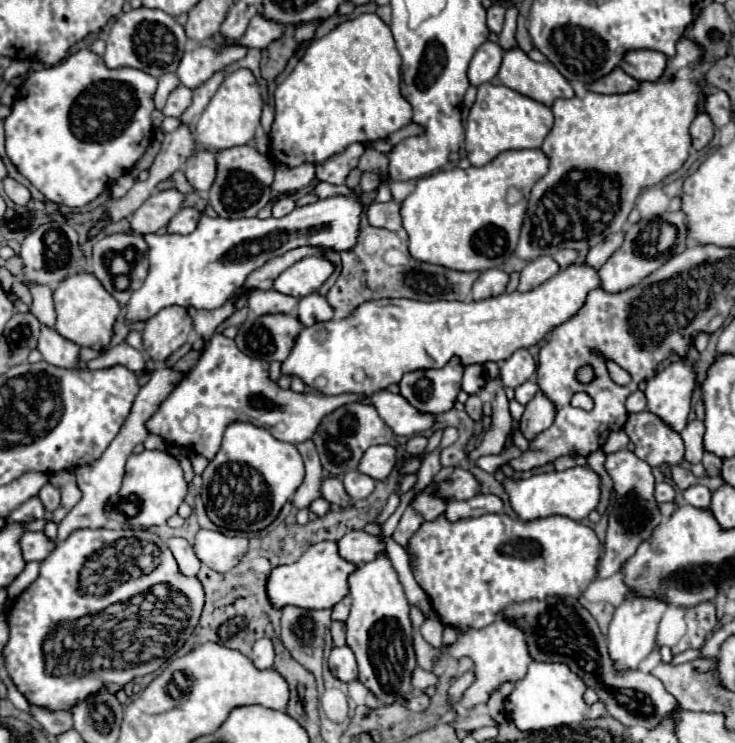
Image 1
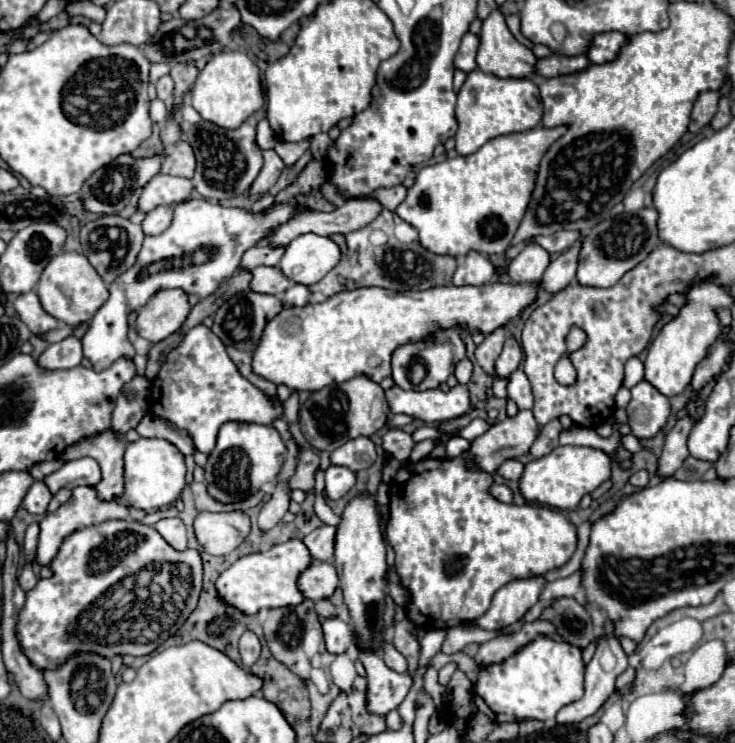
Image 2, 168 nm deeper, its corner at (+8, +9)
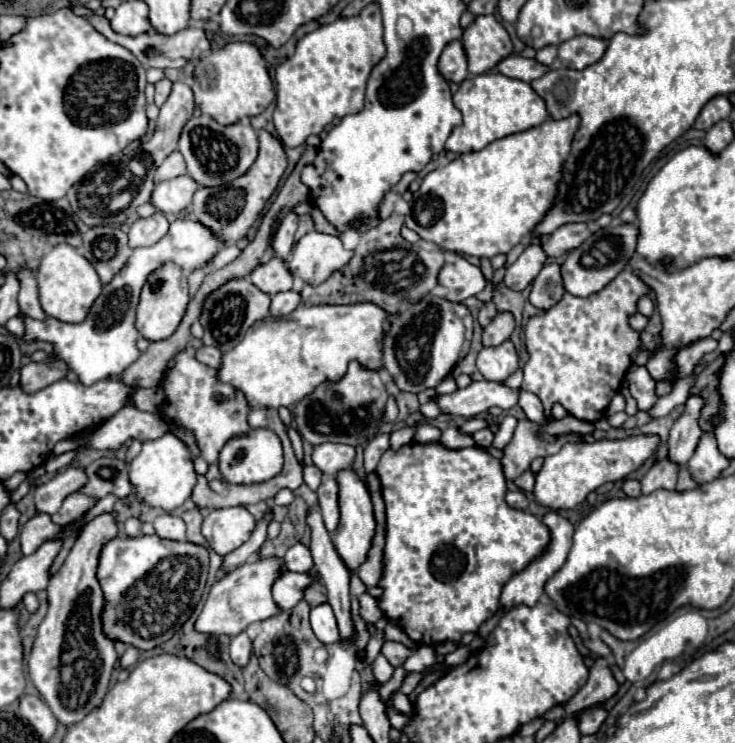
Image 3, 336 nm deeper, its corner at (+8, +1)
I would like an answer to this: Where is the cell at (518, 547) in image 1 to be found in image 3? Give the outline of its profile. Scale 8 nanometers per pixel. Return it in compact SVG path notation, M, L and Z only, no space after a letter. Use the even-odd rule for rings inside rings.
M409 443L399 451L391 451L391 449L385 451L377 465L377 473L381 479L381 487L383 487L381 493L383 493L383 501L385 501L385 509L387 509L387 531L385 531L385 549L383 549L385 569L383 569L383 577L379 581L379 585L383 587L383 599L379 601L379 607L383 609L385 617L389 621L397 623L417 645L439 645L443 641L459 643L459 639L465 633L477 631L477 627L483 621L487 621L495 615L495 611L499 609L501 587L511 579L511 575L523 571L535 557L539 557L543 553L543 549L551 543L551 533L549 533L547 525L543 525L543 521L539 521L531 513L517 511L505 503L503 497L507 493L507 485L505 485L505 475L501 471L501 463L479 447L449 451L441 443L429 443L429 445Z

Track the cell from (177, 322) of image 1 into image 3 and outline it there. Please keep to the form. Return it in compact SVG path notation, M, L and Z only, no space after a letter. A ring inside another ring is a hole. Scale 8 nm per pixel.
M165 263L161 269L149 275L147 285L141 291L141 301L137 307L137 331L147 341L163 341L175 333L179 327L179 321L183 319L183 313L189 303L189 291L187 291L187 279L183 271L175 263Z

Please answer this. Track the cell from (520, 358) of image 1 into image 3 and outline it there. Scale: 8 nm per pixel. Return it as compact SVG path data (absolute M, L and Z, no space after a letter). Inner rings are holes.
M505 341L499 347L483 347L477 357L477 369L487 381L505 381L519 369L519 359L513 343Z

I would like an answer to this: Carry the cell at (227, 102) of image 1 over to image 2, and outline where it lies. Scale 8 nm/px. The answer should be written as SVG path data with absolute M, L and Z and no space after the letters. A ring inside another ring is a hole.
M223 51L211 57L211 61L199 71L193 91L191 105L199 111L205 121L223 125L225 129L239 127L249 115L263 107L263 89L259 67L247 53L241 51Z

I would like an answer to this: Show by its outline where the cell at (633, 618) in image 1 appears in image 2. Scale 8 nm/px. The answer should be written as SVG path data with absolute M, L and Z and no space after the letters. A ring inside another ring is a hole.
M607 621L605 629L603 629L603 633L599 637L597 651L595 651L593 659L587 665L587 673L585 673L585 695L579 701L573 701L573 703L565 705L557 713L557 717L555 717L555 723L557 725L575 725L575 723L581 723L583 719L587 719L589 715L593 715L609 699L609 695L615 691L615 679L627 669L627 655L623 653L617 637L609 637L609 635L611 635L611 623Z

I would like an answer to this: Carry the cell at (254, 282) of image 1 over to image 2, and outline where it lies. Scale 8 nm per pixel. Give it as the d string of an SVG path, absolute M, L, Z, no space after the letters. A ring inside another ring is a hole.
M361 197L361 199L349 199L343 207L337 207L331 213L321 211L305 211L289 219L285 225L277 229L277 233L271 237L271 245L289 245L295 237L303 233L319 233L319 235L333 235L333 233L351 233L365 225L369 225L379 213L383 211L383 205L377 199Z

